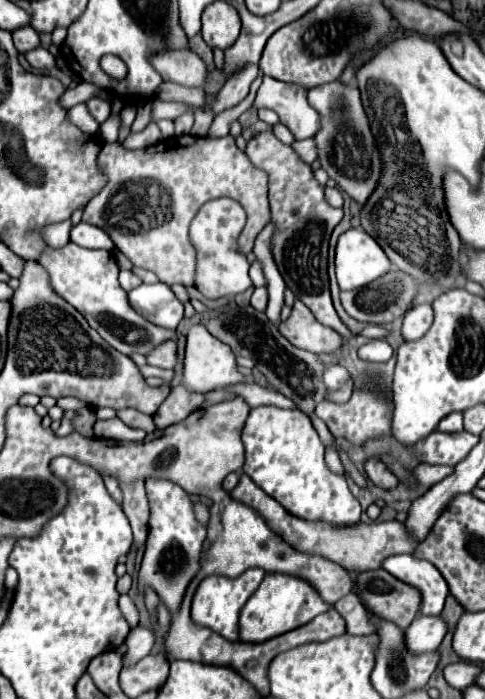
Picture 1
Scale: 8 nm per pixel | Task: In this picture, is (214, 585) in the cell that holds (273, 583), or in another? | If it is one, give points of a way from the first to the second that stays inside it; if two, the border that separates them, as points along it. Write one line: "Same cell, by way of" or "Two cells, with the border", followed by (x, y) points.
Two cells, with the border (240, 641), (240, 613), (247, 600), (250, 600), (250, 597), (254, 595), (255, 590), (263, 581), (266, 573)

